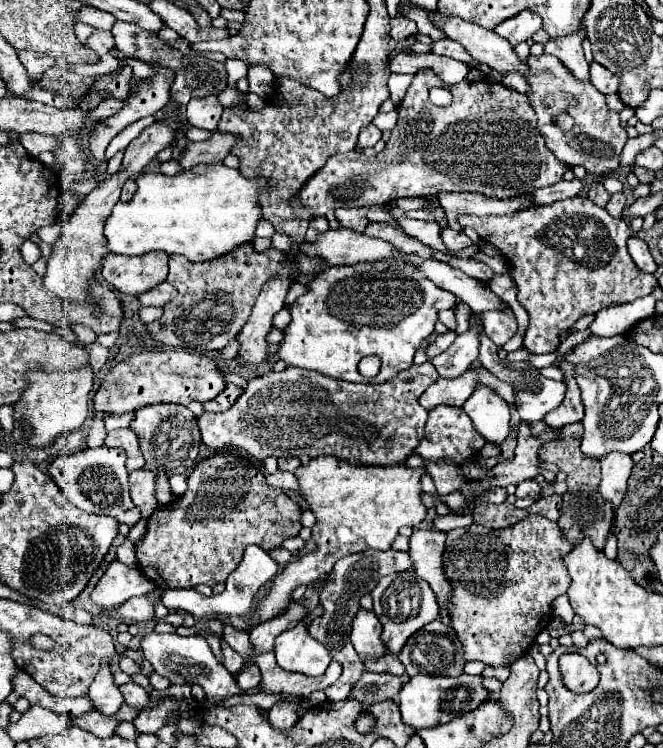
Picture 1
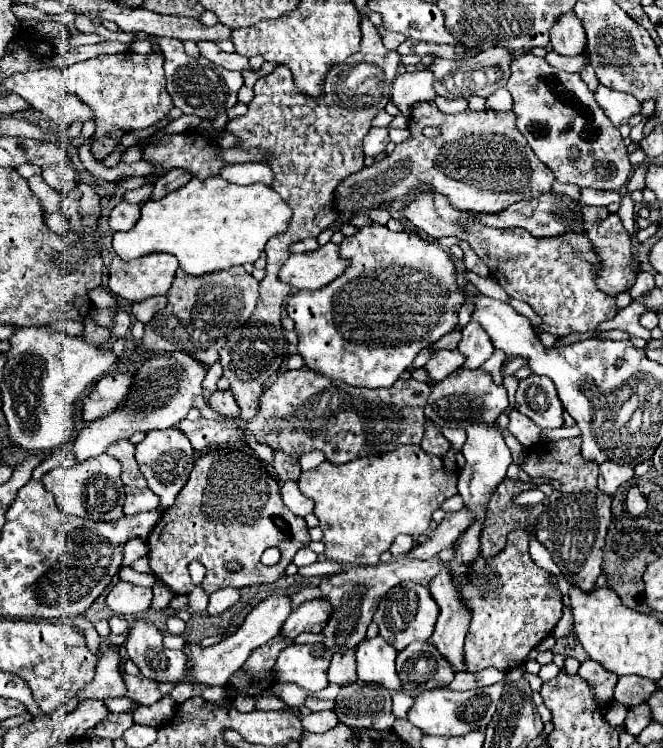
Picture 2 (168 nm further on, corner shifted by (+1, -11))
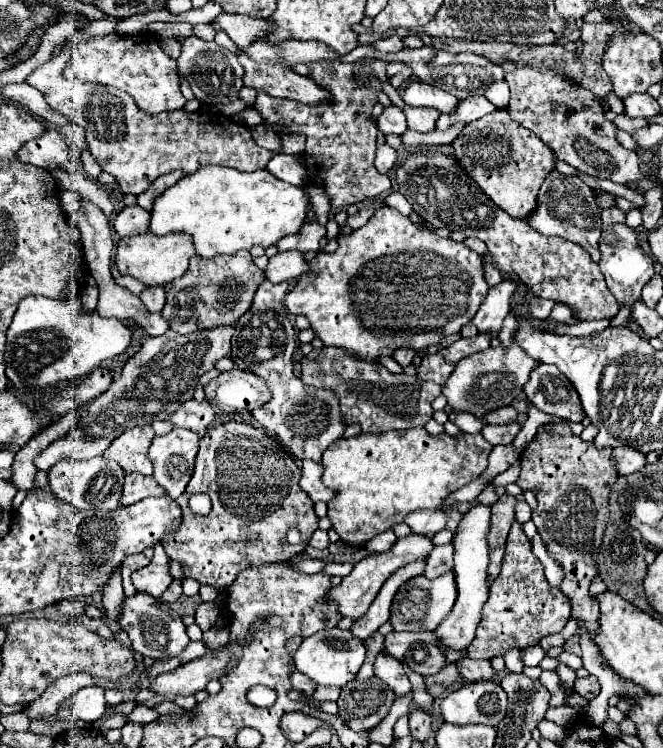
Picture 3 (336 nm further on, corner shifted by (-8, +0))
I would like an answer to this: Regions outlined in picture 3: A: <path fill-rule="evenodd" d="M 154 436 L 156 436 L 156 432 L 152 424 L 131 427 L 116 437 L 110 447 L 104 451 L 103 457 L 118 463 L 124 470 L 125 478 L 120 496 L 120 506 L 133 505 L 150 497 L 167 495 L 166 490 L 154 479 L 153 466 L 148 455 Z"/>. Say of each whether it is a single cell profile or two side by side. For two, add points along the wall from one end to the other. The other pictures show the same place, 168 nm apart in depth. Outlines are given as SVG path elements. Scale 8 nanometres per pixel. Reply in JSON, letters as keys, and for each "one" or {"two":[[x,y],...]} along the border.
{"A":{"two":[[125,474],[140,472],[144,475],[152,476]]}}

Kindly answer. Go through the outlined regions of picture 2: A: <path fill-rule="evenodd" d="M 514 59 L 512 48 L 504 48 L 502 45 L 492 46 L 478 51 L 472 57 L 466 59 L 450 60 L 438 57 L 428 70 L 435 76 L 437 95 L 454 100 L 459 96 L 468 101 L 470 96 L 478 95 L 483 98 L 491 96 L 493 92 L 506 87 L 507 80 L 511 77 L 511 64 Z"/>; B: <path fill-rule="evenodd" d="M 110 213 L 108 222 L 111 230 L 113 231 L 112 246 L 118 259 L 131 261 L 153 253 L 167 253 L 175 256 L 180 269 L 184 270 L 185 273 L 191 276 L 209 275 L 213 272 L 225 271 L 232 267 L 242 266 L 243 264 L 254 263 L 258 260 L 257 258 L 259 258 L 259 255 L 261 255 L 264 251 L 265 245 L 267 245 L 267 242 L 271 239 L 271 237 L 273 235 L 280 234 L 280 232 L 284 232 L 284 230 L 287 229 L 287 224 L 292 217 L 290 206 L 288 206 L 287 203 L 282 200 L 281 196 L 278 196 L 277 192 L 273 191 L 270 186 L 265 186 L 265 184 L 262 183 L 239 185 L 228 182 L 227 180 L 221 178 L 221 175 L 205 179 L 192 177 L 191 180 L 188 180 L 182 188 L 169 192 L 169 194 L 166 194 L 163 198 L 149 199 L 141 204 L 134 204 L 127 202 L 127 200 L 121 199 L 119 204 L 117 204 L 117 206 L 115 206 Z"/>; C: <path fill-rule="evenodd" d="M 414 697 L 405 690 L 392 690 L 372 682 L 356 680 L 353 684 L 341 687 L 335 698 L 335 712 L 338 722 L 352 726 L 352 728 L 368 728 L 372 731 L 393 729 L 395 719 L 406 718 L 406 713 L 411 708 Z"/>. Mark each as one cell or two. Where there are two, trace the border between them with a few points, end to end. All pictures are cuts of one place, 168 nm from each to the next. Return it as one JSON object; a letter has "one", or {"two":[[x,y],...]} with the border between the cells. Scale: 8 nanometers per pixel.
{"A":"one","B":{"two":[[140,204],[139,217],[132,226],[127,230],[119,230],[113,233]]},"C":{"two":[[392,691],[391,708],[392,713],[396,717]]}}

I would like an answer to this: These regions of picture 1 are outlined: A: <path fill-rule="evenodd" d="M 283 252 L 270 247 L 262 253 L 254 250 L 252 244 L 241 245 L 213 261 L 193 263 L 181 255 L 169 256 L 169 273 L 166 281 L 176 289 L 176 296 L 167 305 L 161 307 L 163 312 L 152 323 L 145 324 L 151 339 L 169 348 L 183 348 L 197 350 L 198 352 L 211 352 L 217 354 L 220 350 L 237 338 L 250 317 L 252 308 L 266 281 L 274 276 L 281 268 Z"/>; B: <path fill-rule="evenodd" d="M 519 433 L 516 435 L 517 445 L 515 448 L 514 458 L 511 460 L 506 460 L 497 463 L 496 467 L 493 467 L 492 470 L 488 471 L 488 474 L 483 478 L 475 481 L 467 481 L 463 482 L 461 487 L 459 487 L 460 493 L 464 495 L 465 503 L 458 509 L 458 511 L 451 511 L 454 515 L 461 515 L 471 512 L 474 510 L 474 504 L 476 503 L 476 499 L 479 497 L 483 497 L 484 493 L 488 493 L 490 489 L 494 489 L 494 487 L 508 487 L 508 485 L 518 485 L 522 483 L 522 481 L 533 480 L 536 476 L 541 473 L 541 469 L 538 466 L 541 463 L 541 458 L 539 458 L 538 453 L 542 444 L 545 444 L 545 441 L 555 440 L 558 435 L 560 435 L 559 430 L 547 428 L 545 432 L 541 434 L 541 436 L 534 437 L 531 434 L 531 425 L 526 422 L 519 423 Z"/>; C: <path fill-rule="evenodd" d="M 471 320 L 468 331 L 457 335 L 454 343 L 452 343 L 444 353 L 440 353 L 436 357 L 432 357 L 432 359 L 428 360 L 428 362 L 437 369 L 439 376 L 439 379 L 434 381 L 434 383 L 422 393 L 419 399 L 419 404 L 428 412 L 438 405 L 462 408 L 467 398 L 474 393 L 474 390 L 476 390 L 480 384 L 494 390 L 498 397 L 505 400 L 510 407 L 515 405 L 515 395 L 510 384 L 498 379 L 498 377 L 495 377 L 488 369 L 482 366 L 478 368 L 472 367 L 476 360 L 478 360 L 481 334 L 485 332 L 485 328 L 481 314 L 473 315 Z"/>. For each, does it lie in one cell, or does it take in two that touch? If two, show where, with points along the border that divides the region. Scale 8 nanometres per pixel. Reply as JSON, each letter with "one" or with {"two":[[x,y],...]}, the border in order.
{"A":"one","B":"one","C":{"two":[[471,367],[451,378],[439,377]]}}

